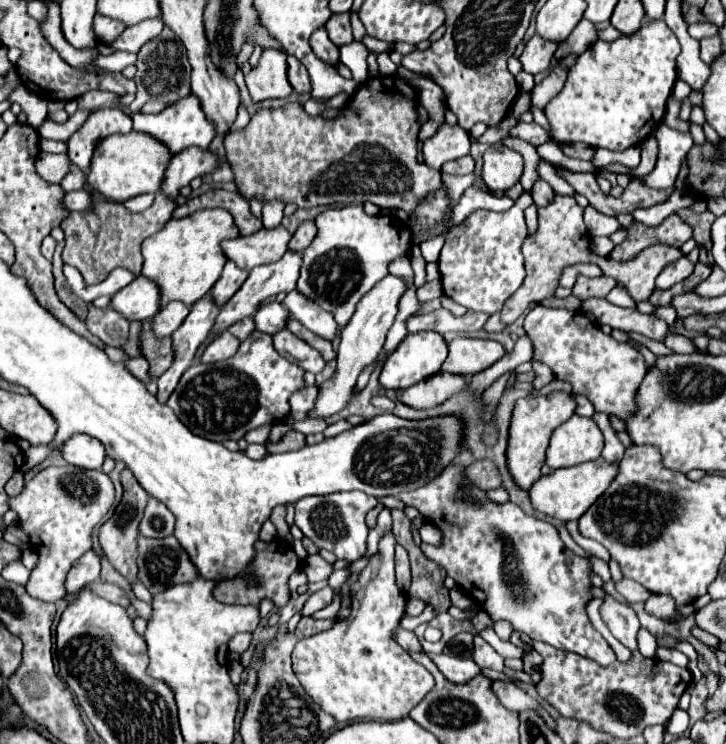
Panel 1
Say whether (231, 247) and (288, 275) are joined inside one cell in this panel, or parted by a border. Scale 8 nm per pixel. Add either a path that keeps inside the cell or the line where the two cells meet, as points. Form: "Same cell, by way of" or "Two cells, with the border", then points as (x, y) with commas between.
Two cells, with the border (249, 271), (261, 265), (270, 265), (274, 262), (278, 262), (278, 260), (280, 260), (280, 258), (287, 251), (289, 251)

